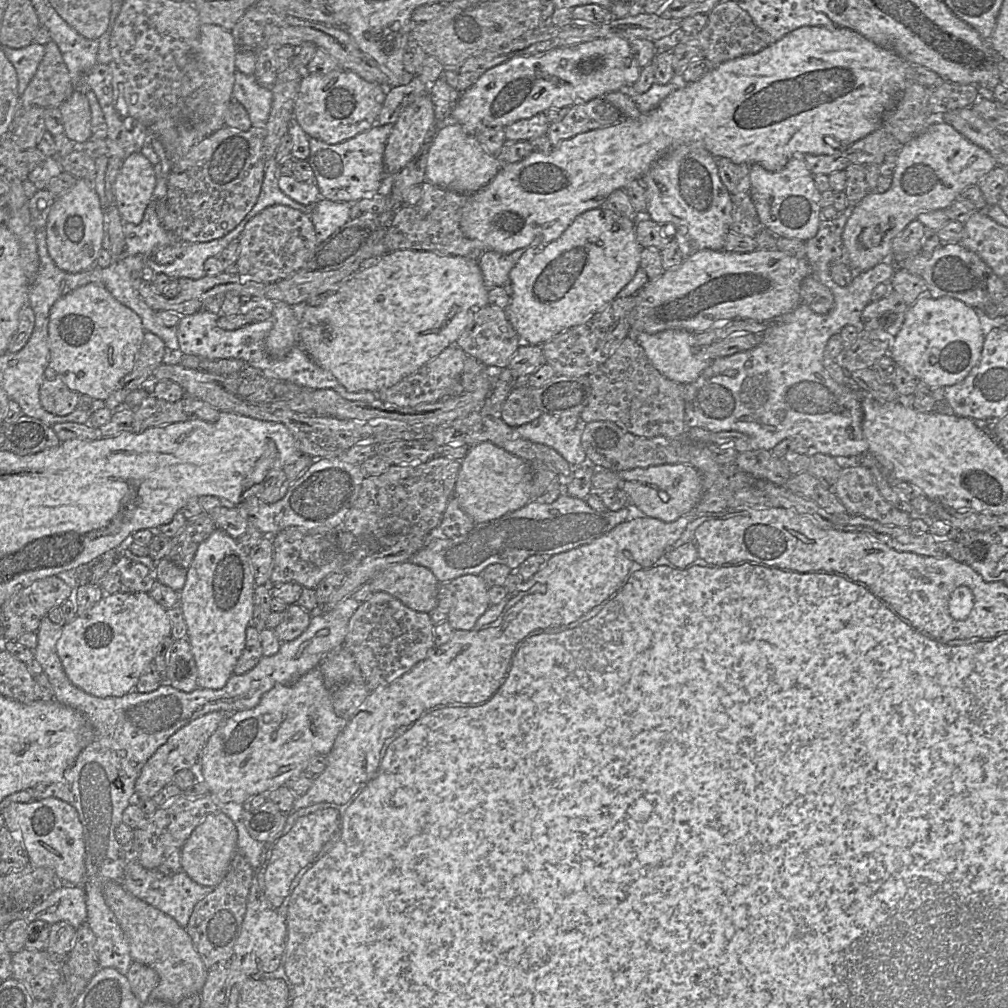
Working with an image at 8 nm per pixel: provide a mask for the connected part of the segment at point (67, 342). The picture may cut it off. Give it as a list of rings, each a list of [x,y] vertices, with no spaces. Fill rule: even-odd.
[[[91,282],[83,285],[75,290],[67,293],[66,295],[59,298],[51,307],[48,322],[48,336],[49,336],[49,347],[50,347],[50,362],[48,367],[53,369],[67,387],[80,395],[90,396],[93,400],[105,401],[110,393],[117,387],[119,382],[128,375],[134,368],[136,361],[136,355],[138,354],[142,341],[144,338],[145,329],[143,327],[141,318],[130,308],[120,303],[114,296],[104,287],[102,283]]]

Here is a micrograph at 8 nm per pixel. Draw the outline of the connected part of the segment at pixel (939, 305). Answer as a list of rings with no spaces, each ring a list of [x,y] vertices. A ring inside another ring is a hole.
[[[926,294],[909,306],[888,354],[918,382],[928,387],[947,387],[962,381],[979,362],[984,340],[975,308],[955,298],[932,298]]]

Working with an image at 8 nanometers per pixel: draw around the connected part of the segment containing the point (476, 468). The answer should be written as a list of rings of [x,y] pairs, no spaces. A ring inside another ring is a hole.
[[[485,441],[470,446],[460,463],[454,496],[461,509],[480,524],[516,511],[531,501],[533,469],[531,464],[503,448]]]

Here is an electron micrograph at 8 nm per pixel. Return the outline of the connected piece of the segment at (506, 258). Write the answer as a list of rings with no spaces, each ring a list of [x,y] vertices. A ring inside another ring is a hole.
[[[521,248],[509,254],[484,251],[480,255],[477,263],[488,290],[495,286],[509,287],[509,273],[525,250]]]

